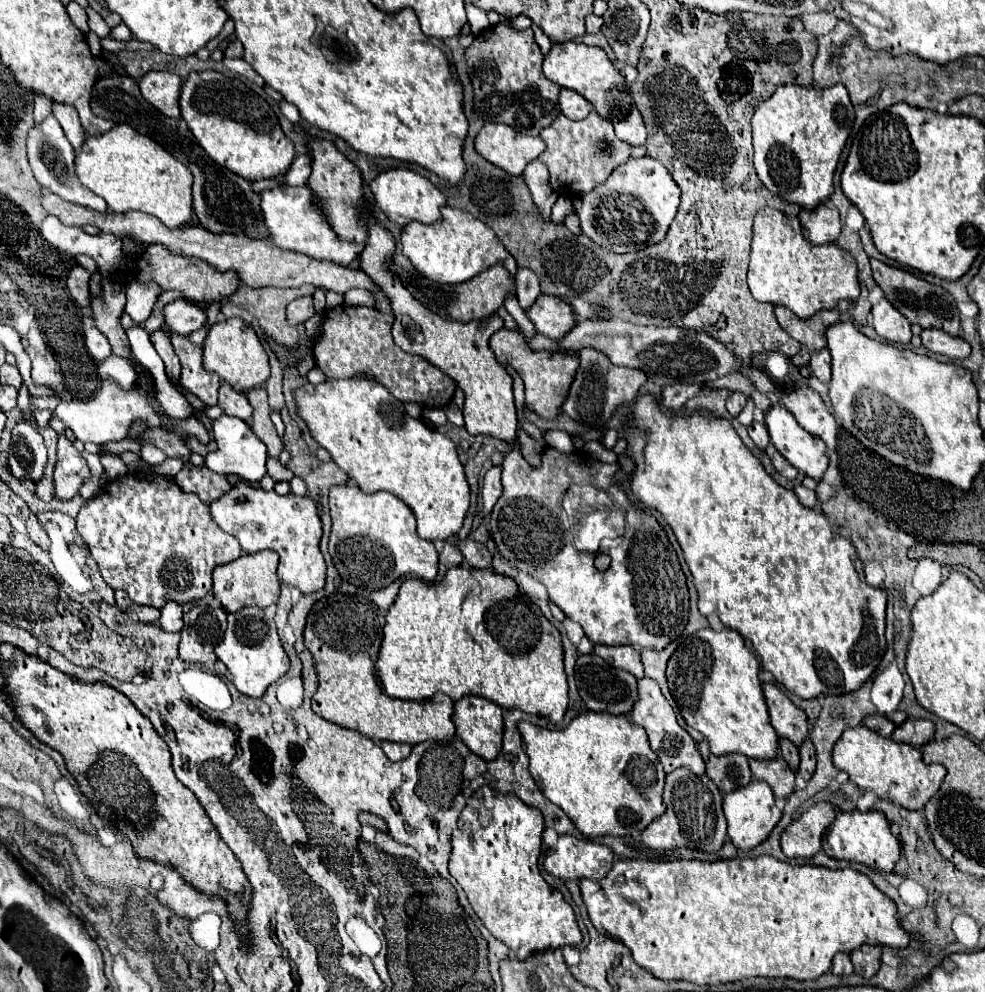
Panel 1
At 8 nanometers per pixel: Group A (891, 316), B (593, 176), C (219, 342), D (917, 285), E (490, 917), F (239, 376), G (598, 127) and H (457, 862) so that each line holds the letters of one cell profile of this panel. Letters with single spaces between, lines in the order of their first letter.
A
B G
C F
D
E H

